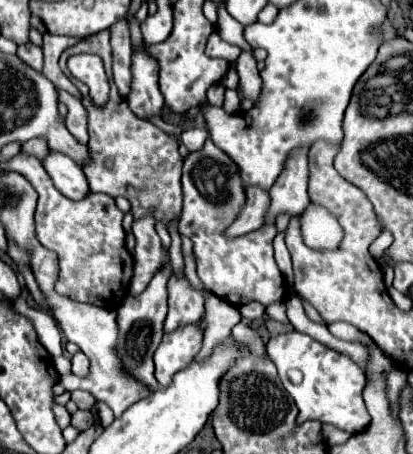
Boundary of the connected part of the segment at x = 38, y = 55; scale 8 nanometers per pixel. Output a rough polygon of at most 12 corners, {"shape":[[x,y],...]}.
{"shape":[[32,42],[18,46],[18,58],[42,70],[42,48]]}

